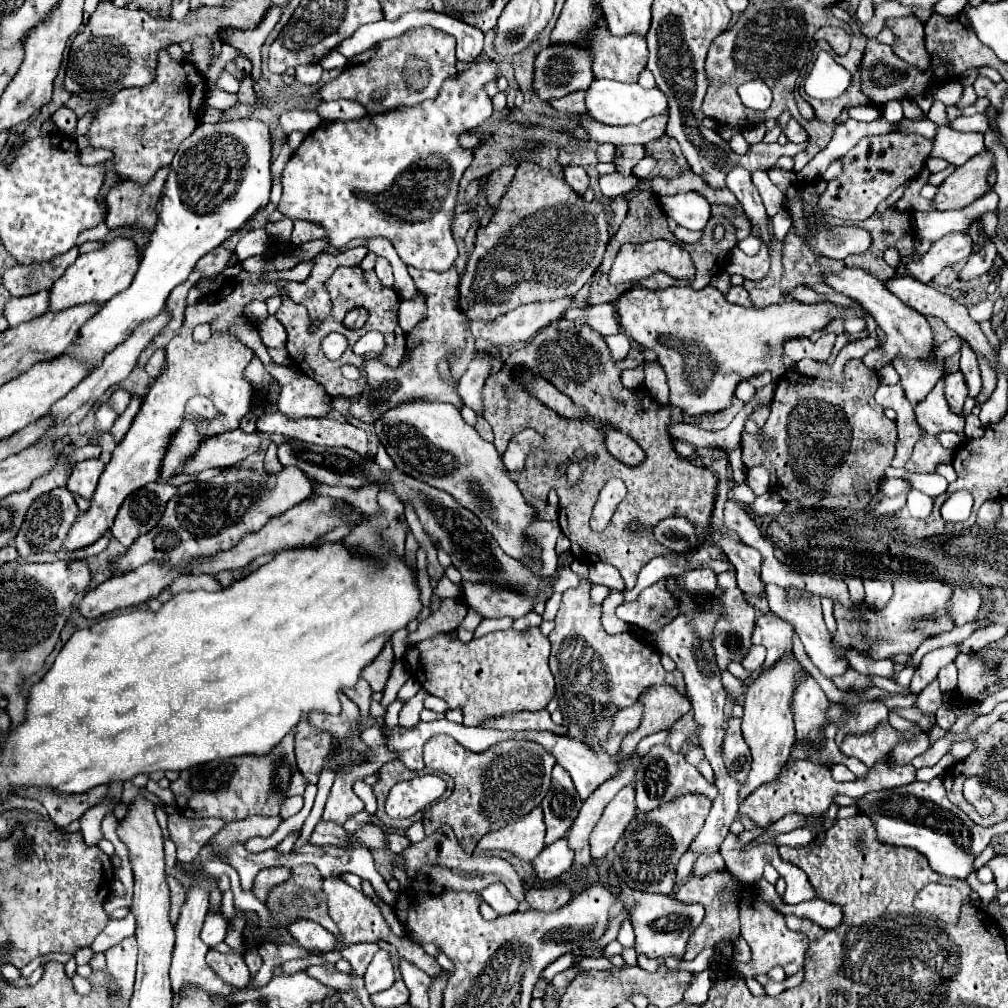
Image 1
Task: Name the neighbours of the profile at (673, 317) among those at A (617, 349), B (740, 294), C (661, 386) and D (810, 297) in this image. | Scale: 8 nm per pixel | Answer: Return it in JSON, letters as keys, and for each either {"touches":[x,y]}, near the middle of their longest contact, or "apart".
{"A":{"touches":[627,336]},"B":{"touches":[737,304]},"C":{"touches":[666,380]},"D":{"touches":[806,302]}}

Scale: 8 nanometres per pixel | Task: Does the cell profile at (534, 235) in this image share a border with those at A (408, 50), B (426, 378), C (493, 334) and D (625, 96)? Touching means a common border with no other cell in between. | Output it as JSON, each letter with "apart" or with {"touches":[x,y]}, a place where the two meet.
{"A":"apart","B":{"touches":[459,305]},"C":{"touches":[519,307]},"D":"apart"}

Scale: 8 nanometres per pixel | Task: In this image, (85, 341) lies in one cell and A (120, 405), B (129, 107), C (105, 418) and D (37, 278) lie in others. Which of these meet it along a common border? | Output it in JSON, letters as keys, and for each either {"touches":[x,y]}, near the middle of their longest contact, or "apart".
{"A":"apart","B":{"touches":[181,142]},"C":"apart","D":"apart"}

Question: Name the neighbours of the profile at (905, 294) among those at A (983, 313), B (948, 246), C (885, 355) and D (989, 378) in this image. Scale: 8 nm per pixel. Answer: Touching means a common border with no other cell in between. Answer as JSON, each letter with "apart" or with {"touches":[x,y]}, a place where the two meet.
{"A":{"touches":[972,318]},"B":{"touches":[920,280]},"C":{"touches":[904,302]},"D":{"touches":[986,359]}}

